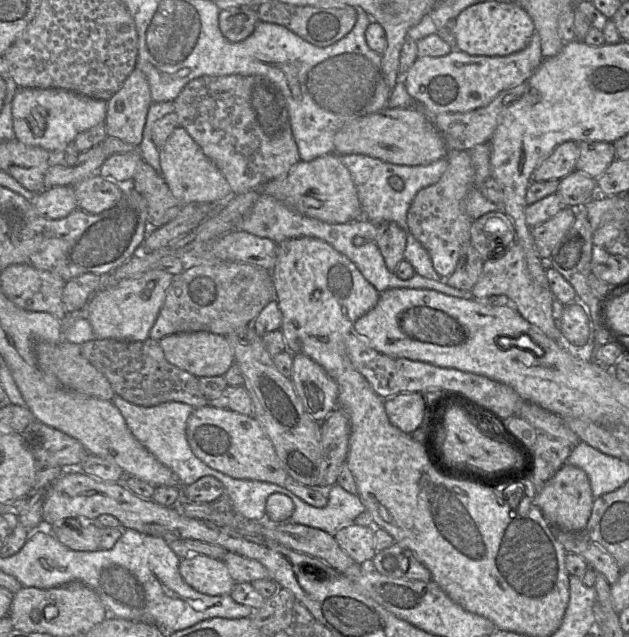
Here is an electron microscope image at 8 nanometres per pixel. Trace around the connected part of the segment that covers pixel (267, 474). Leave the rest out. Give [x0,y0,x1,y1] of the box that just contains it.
[186,406,328,508]

